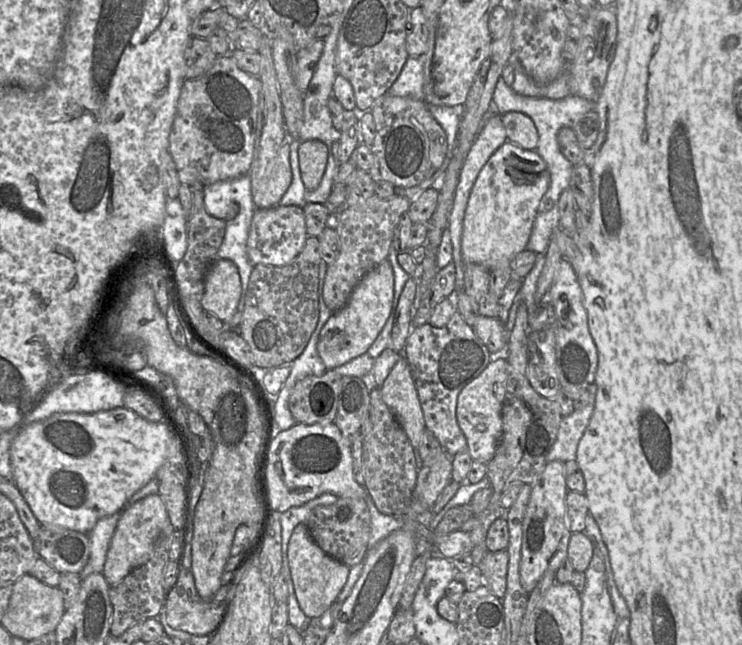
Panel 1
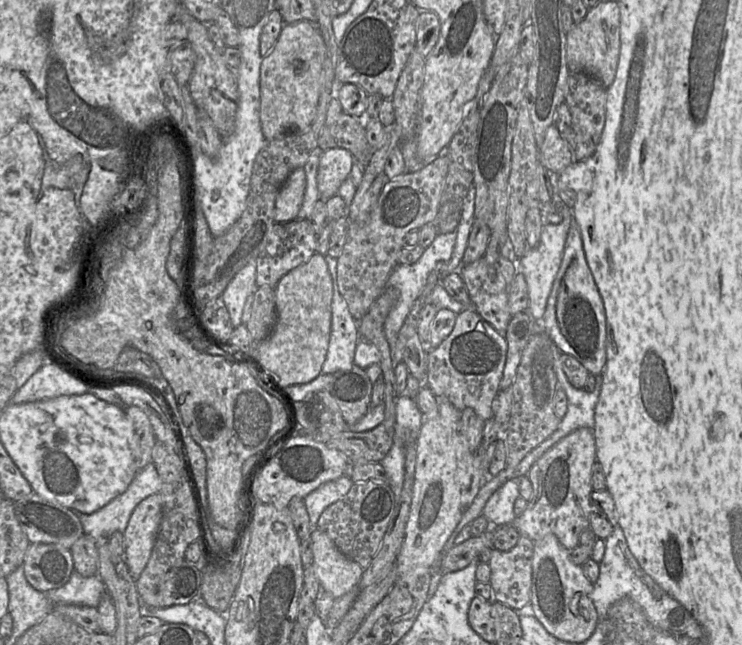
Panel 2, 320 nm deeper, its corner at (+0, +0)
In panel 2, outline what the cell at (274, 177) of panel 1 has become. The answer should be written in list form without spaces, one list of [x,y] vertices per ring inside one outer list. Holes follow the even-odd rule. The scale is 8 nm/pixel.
[[[304,168],[295,169],[281,186],[274,209],[275,224],[293,221],[297,218],[306,188]]]

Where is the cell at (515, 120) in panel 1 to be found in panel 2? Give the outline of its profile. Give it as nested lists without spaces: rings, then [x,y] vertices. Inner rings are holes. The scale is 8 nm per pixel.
[[[555,125],[549,126],[545,132],[543,143],[539,147],[539,161],[547,171],[554,173],[561,172],[575,161],[573,150]]]

